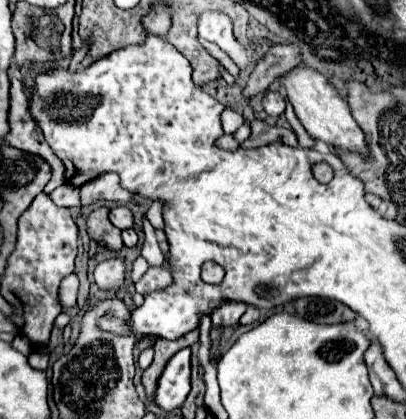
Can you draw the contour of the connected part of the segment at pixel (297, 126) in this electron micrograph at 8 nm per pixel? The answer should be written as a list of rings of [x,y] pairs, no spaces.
[[[287,100],[287,108],[285,108],[285,118],[287,118],[287,121],[295,132],[299,146],[302,148],[312,148],[316,144],[316,141],[309,136],[301,122],[299,122],[295,112],[293,112],[293,106],[289,104],[289,100]]]

